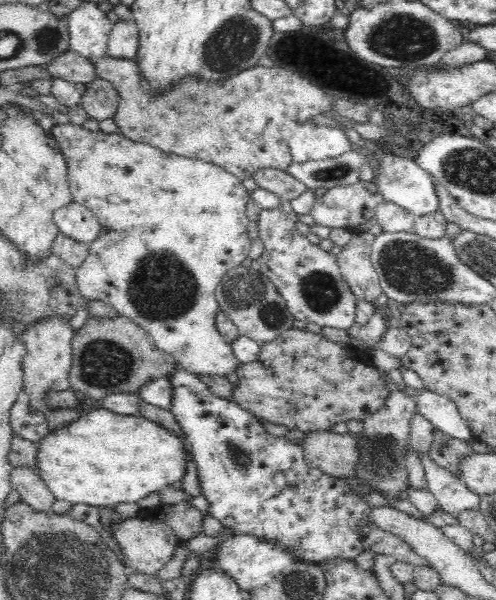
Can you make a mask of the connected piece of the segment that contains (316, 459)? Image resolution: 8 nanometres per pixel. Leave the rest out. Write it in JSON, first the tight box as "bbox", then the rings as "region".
{"bbox":[302,431,358,479],"region":[[[314,431],[302,439],[302,453],[310,469],[320,469],[338,479],[350,479],[358,461],[356,439],[332,431]]]}

